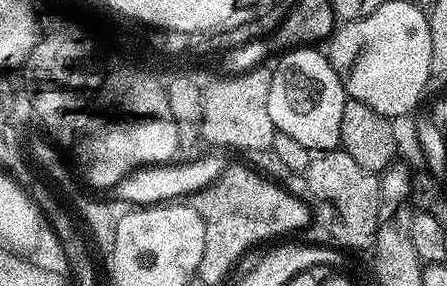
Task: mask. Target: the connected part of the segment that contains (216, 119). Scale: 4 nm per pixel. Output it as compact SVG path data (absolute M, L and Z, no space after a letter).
M256 66L238 74L220 75L216 83L210 84L207 90L206 107L203 110L201 133L202 139L208 140L208 145L218 146L223 150L271 147L276 133L267 109L271 73L270 67Z

